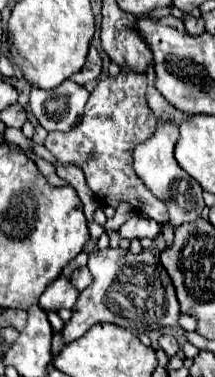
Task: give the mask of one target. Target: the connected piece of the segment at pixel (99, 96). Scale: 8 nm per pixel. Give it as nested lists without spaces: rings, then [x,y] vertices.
[[[121,68],[117,76],[103,76],[91,90],[79,124],[69,132],[49,132],[45,148],[57,158],[57,162],[79,166],[85,172],[89,190],[105,206],[115,208],[119,202],[125,200],[133,204],[141,214],[155,218],[159,224],[165,224],[169,222],[167,204],[155,198],[151,190],[147,190],[131,164],[133,148],[151,136],[151,130],[155,130],[157,122],[153,110],[147,106],[145,94],[147,76],[141,72]]]

